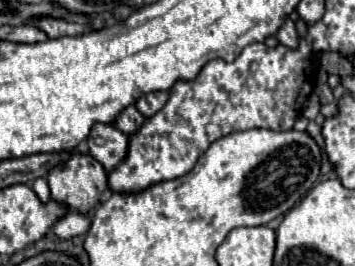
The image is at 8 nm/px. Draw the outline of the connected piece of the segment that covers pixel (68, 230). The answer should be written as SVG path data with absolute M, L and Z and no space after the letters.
M69 211L65 213L55 225L53 225L53 233L59 239L73 239L79 235L85 235L89 229L89 217L77 211Z

